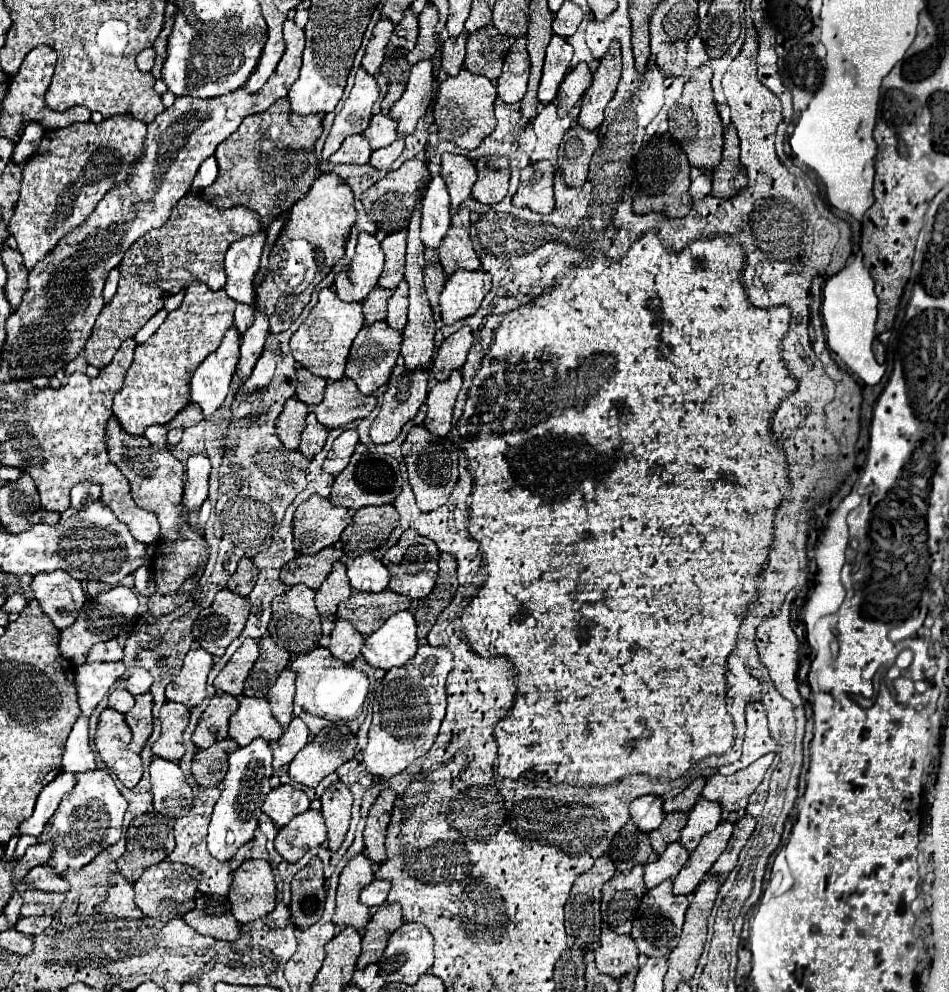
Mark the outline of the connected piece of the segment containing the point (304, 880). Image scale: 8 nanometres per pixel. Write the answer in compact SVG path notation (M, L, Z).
M313 857L291 881L291 915L293 923L301 929L311 927L319 921L325 907L325 877L323 863L319 857Z

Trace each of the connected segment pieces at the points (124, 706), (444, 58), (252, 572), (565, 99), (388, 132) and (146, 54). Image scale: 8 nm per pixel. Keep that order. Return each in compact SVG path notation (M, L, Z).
M115 689L109 695L109 707L115 707L121 713L127 713L133 707L133 701L135 699L133 699L133 695L127 689Z
M461 33L459 37L449 37L441 45L441 69L447 75L457 75L463 67L465 59L465 41L467 33Z
M243 557L239 561L239 567L237 571L229 577L227 581L227 587L235 593L239 593L241 597L247 597L255 585L255 579L257 579L257 567L251 563L251 559Z
M579 63L565 75L563 83L559 85L557 115L565 117L589 87L591 87L591 71L585 63Z
M379 113L379 115L373 115L371 117L371 123L369 127L363 131L365 139L369 141L369 145L373 149L379 149L379 147L387 147L391 145L399 135L395 133L395 121L391 121L387 115Z
M143 49L143 51L137 55L137 67L139 67L141 71L151 71L153 59L155 59L153 49Z

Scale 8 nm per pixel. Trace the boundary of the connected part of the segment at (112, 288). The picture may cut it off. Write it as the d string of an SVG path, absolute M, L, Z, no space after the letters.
M113 269L113 271L109 273L107 283L105 283L105 289L103 289L103 299L105 299L105 303L109 303L111 297L115 295L115 291L117 291L117 279L119 279L119 269Z

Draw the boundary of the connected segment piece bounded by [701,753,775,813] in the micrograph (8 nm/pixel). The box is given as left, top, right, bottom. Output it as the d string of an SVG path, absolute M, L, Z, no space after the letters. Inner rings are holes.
M769 753L729 777L723 777L723 775L709 777L701 791L701 797L709 801L717 801L723 811L729 811L729 813L743 811L749 795L761 783L767 767L773 763L773 757L775 753Z

